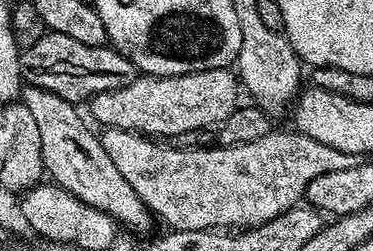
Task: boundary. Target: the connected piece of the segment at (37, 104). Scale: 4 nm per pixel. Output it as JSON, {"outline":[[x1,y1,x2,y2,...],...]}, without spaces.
{"outline":[[32,86,20,93,19,100,27,106,27,110,31,110,31,115,39,126,43,166,52,183,75,194,75,198,79,198,81,202,103,210,124,231,126,228,129,232,145,232,155,224,153,213,141,201,139,194,131,190,123,174,119,174,119,166,115,166,115,162,111,162,108,157,107,150,103,150,100,135,89,129,90,121,77,113,78,105,74,101,59,98,59,94,51,94,51,90]]}

